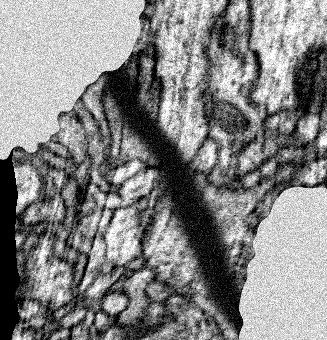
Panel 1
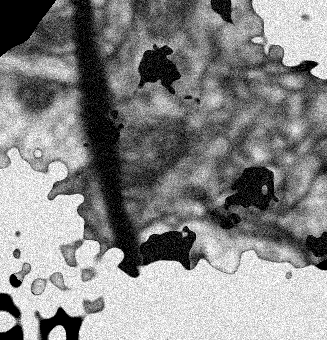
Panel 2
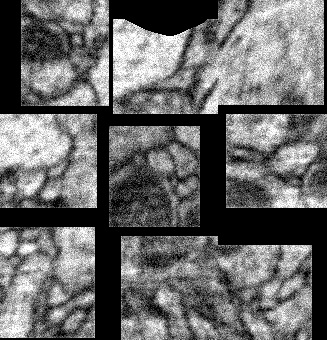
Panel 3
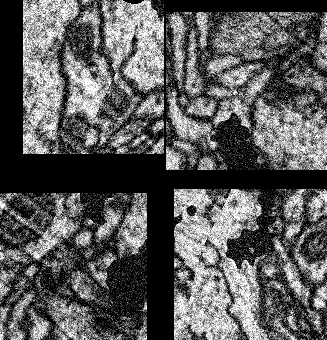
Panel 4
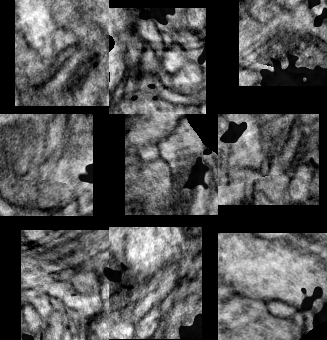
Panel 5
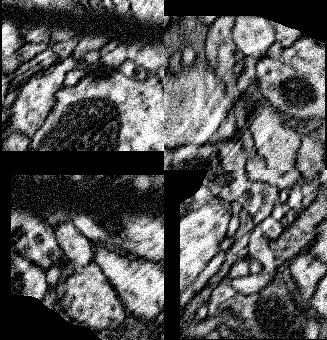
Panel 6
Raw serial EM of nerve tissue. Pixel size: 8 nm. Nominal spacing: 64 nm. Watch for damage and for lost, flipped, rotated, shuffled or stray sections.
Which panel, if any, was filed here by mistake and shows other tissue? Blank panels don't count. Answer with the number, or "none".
6

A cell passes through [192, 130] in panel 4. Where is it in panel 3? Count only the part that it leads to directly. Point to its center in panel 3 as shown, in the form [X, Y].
[6, 243]

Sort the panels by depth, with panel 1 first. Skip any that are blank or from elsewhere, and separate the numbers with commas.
1, 4, 5, 2, 3

